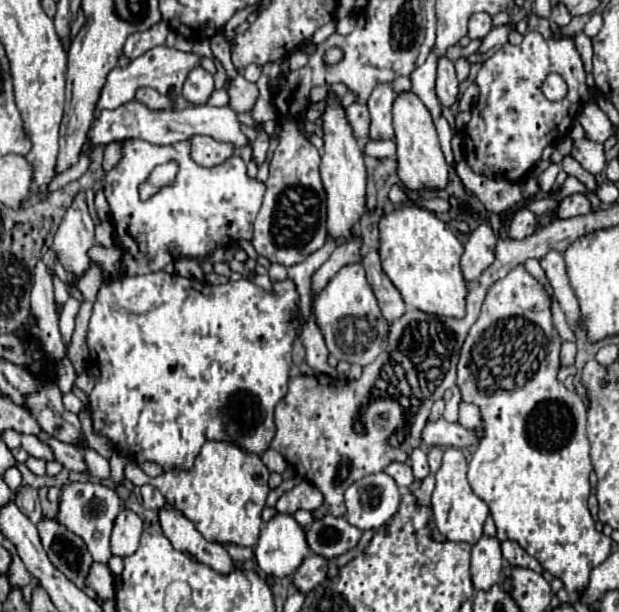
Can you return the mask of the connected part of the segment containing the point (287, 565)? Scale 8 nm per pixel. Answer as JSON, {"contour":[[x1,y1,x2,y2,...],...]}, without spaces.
{"contour":[[276,514,260,530,254,558,264,574,288,578,300,568,308,550,302,526,290,514]]}

